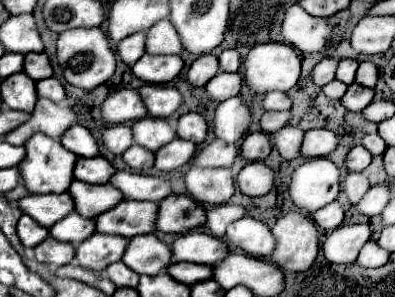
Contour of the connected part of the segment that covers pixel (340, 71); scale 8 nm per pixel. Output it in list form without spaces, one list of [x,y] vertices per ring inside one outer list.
[[[347,58],[347,60],[341,60],[339,62],[339,68],[337,68],[337,74],[335,78],[345,82],[347,86],[355,82],[355,74],[357,74],[357,68],[359,68],[359,62],[353,60],[353,58]]]

